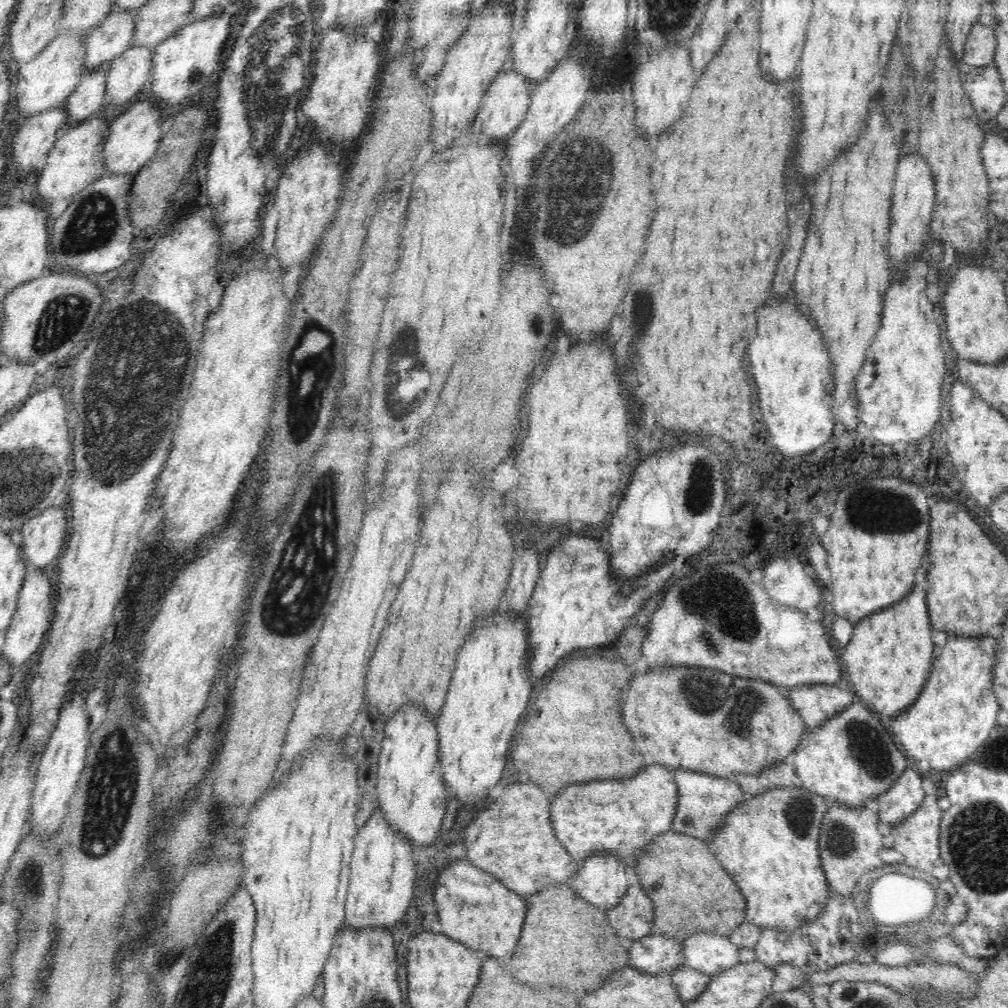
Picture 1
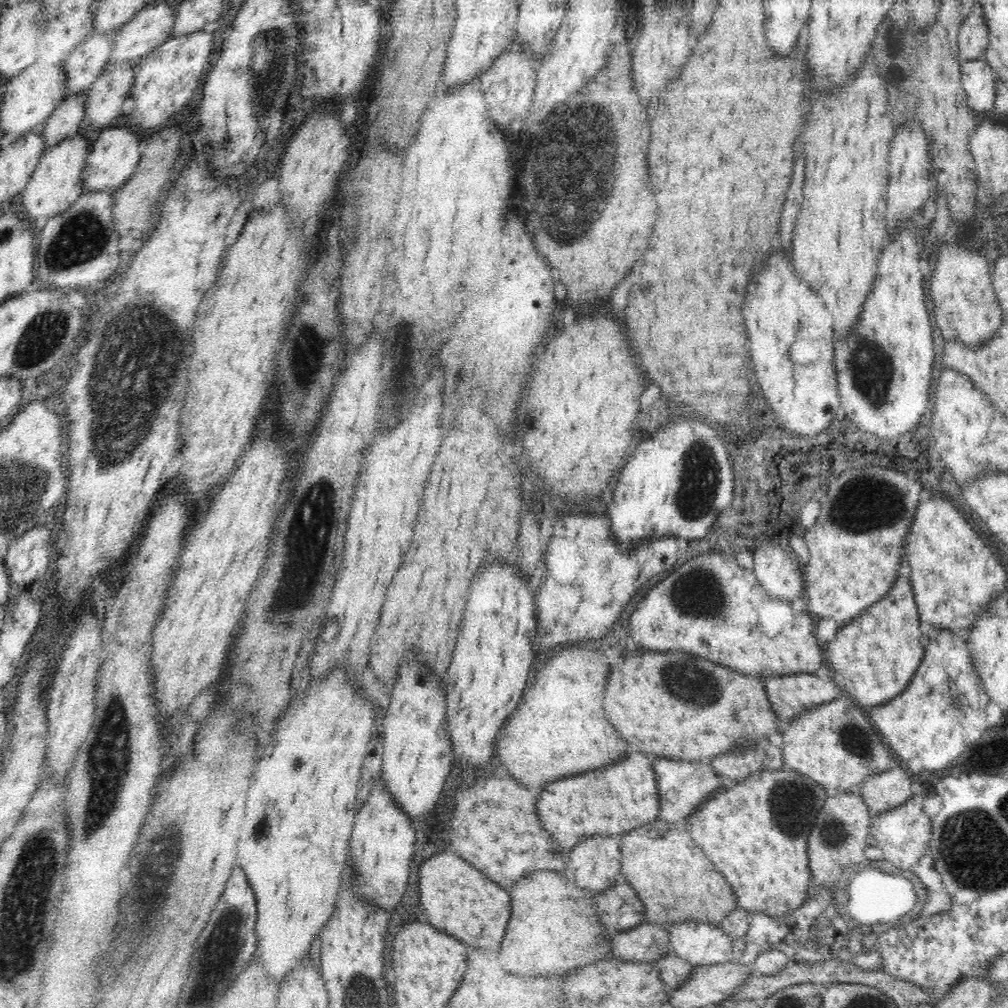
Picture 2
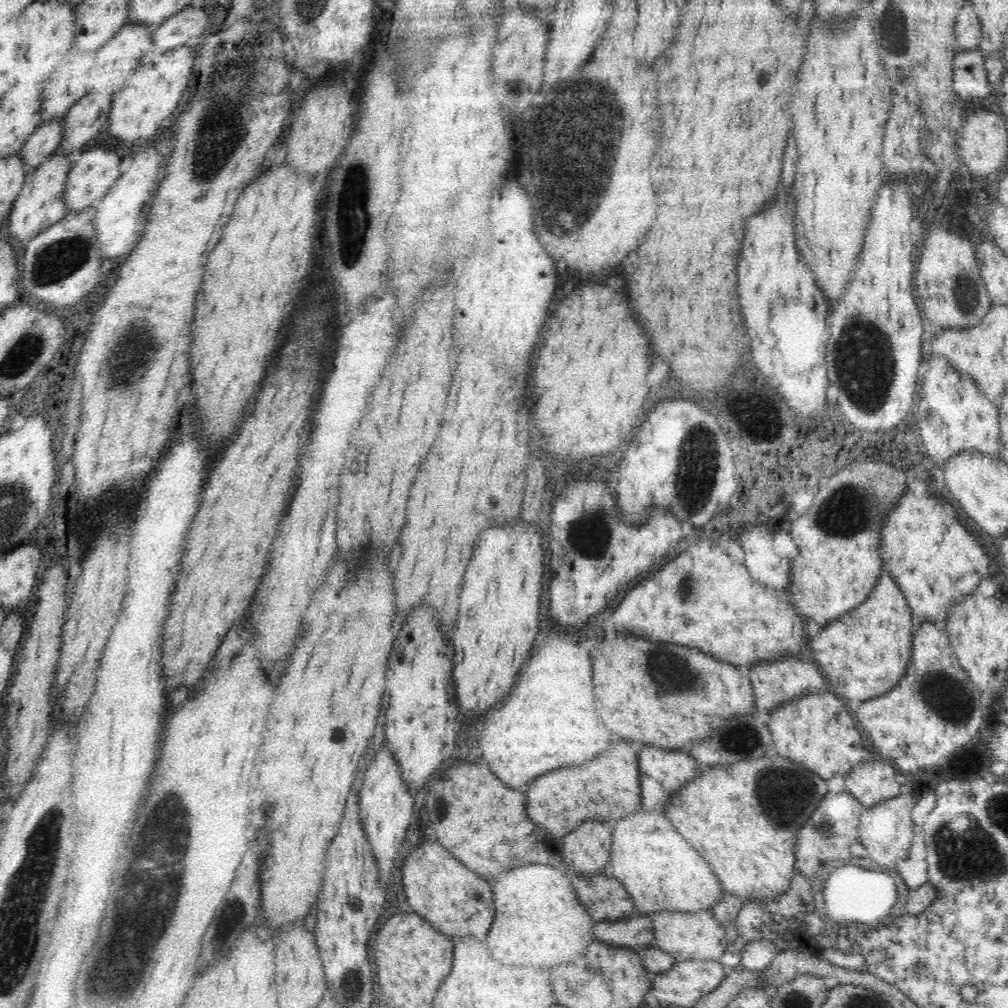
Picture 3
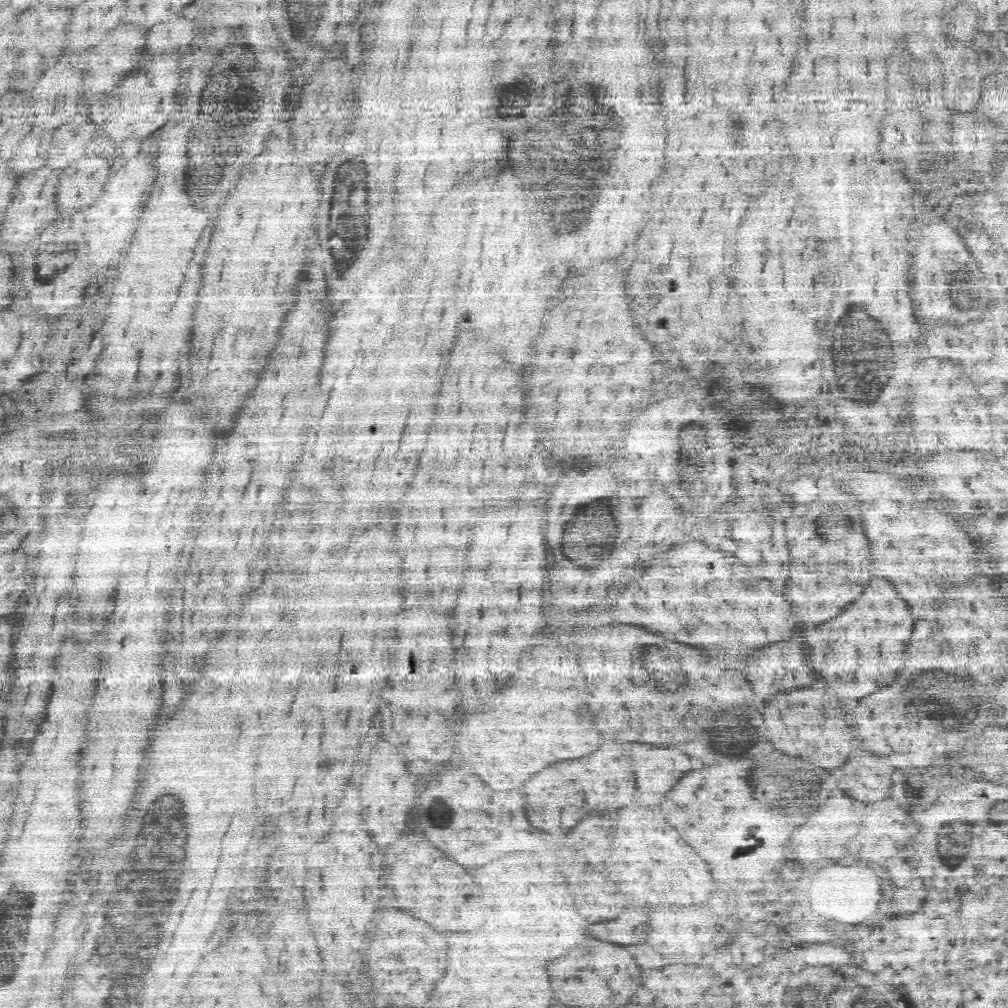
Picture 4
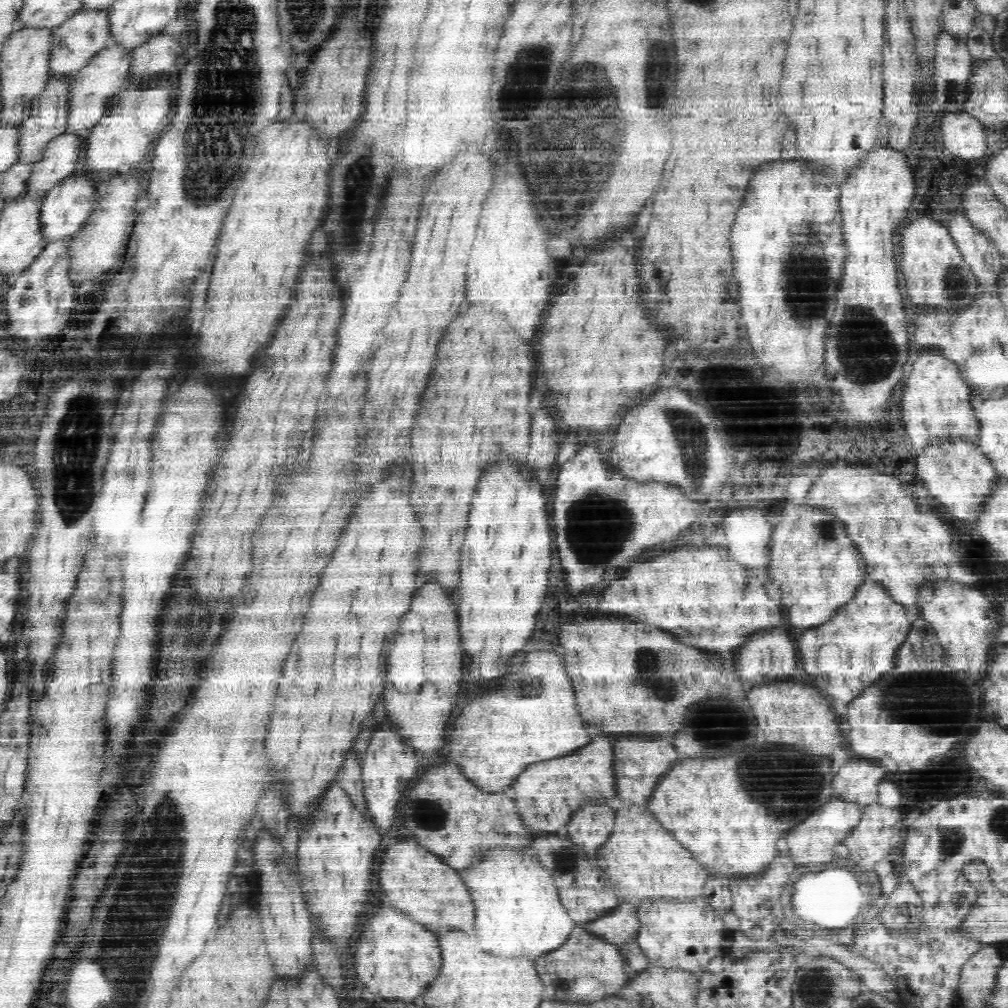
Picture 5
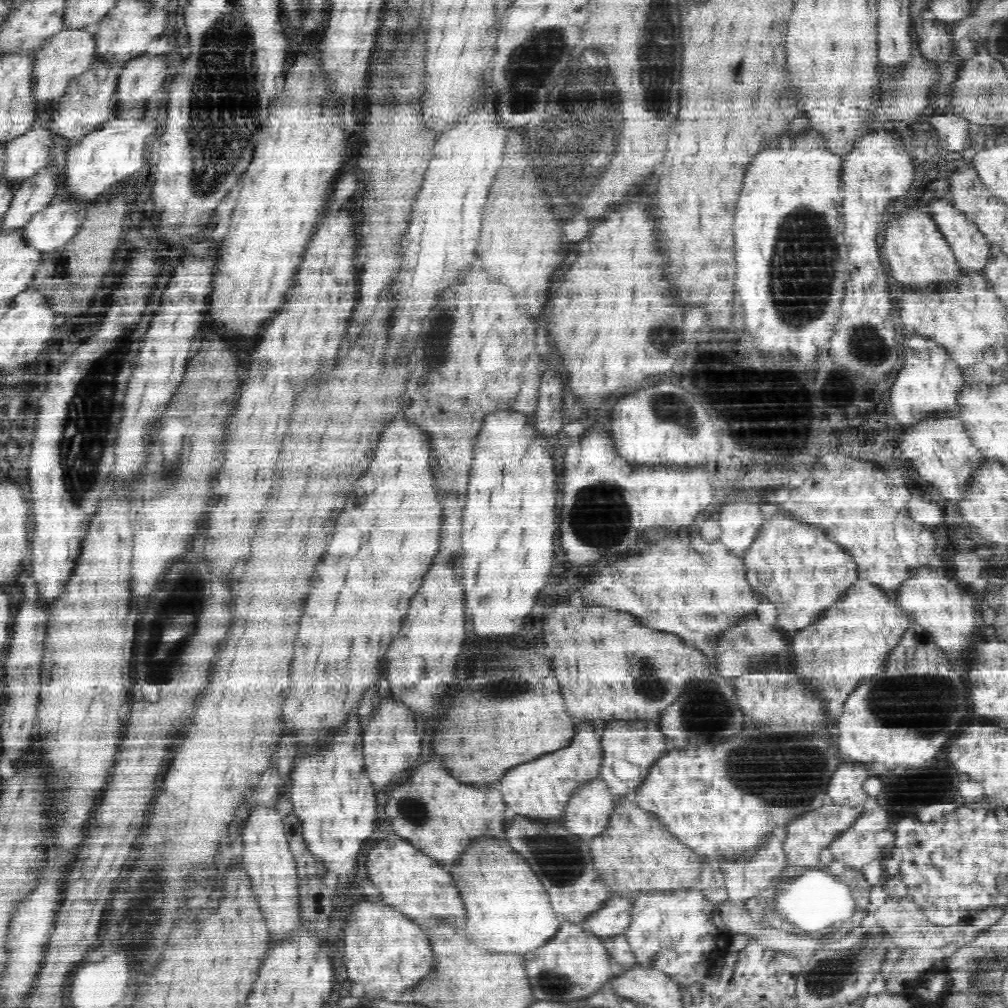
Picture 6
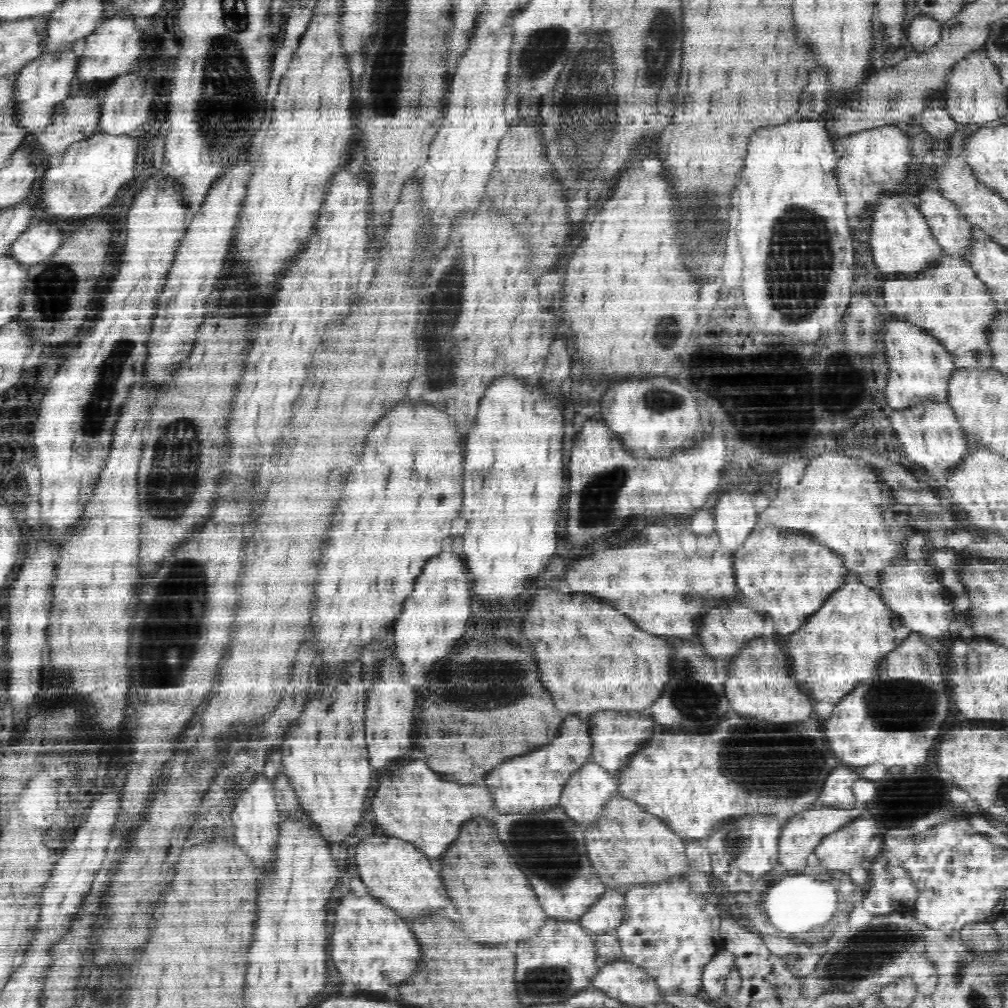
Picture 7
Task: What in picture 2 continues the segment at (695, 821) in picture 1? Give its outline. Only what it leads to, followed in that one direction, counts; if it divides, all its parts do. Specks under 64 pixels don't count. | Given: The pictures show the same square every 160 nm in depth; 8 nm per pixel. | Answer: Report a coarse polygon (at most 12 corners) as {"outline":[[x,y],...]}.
{"outline":[[656,757],[659,817],[684,826],[721,776],[704,760]]}

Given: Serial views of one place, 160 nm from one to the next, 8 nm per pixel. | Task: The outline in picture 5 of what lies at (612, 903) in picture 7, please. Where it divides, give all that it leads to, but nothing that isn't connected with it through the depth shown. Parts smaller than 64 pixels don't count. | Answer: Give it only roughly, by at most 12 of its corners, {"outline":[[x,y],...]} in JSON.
{"outline":[[619,904],[584,929],[618,946],[644,931],[637,907]]}

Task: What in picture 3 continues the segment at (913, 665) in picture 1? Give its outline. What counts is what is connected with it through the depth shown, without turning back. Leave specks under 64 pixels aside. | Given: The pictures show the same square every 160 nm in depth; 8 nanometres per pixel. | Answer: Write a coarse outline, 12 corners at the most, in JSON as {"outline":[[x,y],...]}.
{"outline":[[884,568],[866,602],[808,642],[828,690],[870,700],[912,656],[912,614]]}

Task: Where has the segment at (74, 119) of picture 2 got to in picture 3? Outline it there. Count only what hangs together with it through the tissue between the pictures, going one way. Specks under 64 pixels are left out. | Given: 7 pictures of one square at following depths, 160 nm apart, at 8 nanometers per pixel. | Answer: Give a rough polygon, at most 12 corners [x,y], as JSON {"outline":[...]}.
{"outline":[[62,117],[44,122],[18,153],[30,170],[52,157]]}

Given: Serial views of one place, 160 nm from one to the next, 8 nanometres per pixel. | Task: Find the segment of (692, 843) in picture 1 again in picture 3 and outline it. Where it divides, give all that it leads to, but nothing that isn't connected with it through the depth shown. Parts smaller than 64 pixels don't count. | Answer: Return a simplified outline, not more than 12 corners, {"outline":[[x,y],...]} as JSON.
{"outline":[[664,813],[614,824],[608,872],[636,913],[711,910],[710,864]]}

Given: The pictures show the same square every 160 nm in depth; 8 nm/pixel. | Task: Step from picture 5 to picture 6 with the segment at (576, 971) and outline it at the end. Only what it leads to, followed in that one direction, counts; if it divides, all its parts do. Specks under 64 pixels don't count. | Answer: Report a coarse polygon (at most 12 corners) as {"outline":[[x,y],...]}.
{"outline":[[563,923],[526,954],[536,998],[606,992],[620,970],[600,937]]}

